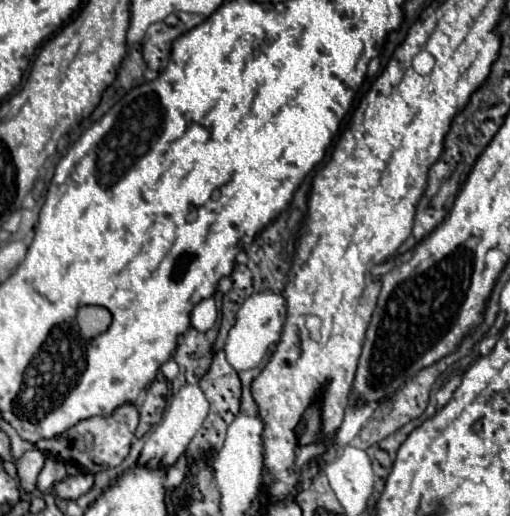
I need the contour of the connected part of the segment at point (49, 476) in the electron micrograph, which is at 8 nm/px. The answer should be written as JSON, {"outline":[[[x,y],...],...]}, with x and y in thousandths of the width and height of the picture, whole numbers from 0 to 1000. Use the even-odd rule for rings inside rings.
{"outline":[[[94,886],[75,922],[73,942],[82,953],[92,953],[106,934],[112,934],[129,922],[131,915],[127,901],[102,886]]]}

